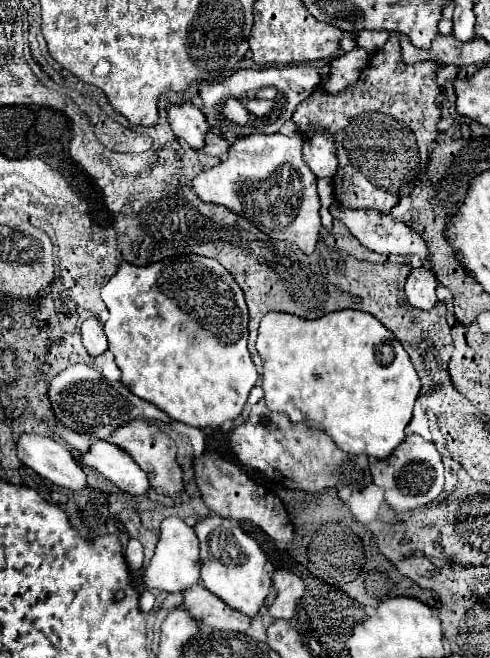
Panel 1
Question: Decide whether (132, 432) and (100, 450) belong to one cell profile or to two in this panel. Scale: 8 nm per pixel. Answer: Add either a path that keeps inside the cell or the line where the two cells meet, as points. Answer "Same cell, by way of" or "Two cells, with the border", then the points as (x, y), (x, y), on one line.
Two cells, with the border (112, 442), (116, 446), (120, 446), (122, 450), (126, 450), (134, 459), (134, 462), (144, 470), (150, 483), (150, 489)

